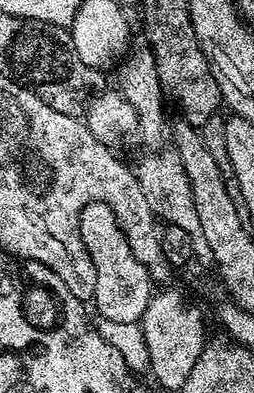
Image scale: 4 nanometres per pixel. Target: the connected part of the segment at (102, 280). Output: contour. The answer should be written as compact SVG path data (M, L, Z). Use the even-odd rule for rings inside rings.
M89 200L78 216L78 229L89 234L85 237L85 242L90 261L94 263L92 296L94 292L94 304L98 307L99 314L114 324L137 325L140 306L144 306L148 295L146 276L142 273L144 265L141 258L132 252L132 246L128 246L128 238L119 228L112 206L103 200Z

